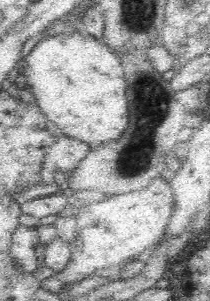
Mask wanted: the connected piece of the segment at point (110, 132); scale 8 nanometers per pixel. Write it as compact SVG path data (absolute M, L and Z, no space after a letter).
M70 33L70 37L64 39L40 39L32 45L20 69L42 115L54 123L54 127L60 127L64 138L86 143L90 151L122 139L128 127L128 89L114 53L100 47L98 41L78 33Z

